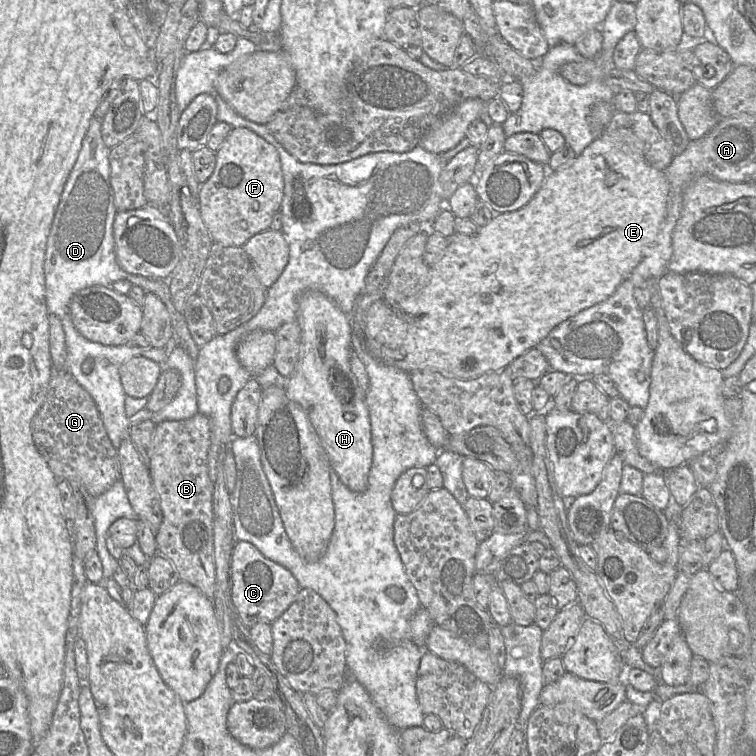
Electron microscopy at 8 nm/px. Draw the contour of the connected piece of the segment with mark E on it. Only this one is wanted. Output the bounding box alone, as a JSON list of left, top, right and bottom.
[350,135,670,380]

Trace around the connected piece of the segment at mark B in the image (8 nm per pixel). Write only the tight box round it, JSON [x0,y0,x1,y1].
[148,413,215,601]

